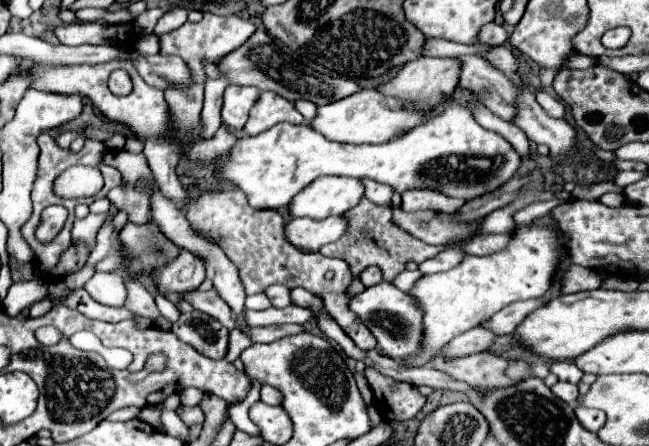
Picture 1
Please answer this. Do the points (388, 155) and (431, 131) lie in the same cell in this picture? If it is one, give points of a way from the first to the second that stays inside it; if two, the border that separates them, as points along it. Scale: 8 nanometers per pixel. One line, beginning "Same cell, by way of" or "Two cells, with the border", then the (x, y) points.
Same cell, by way of (409, 143)

